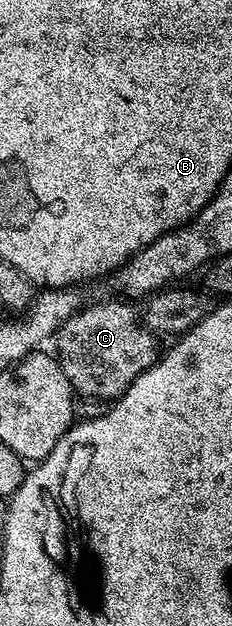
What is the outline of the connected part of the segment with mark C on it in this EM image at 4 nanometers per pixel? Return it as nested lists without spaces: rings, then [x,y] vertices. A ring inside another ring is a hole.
[[[99,302],[95,306],[86,305],[72,314],[57,329],[55,357],[61,363],[63,376],[73,385],[74,391],[85,398],[109,398],[116,400],[127,392],[127,388],[147,368],[151,368],[159,357],[158,339],[145,329],[142,319],[125,302]]]

